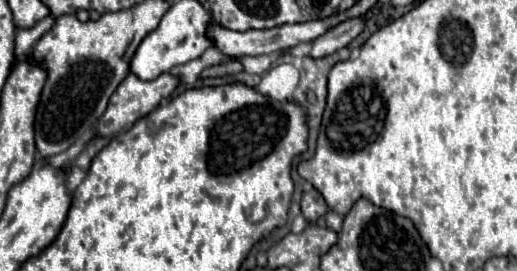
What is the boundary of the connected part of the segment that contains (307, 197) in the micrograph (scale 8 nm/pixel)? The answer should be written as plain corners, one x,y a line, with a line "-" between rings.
316,188
304,192
304,196
302,196
302,214
306,216
308,222
316,222
320,216
326,214
326,210
328,210
328,206
326,206
322,194

